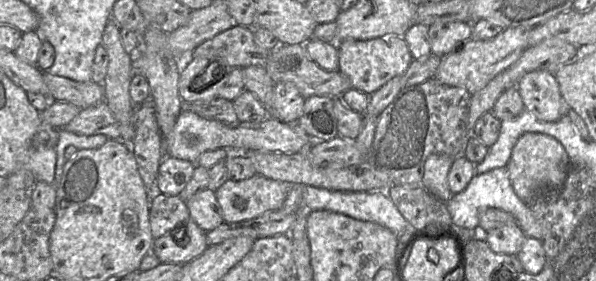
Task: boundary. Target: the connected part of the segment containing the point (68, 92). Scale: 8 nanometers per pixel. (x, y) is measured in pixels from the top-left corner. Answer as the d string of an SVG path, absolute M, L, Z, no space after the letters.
M46 71L43 72L43 79L49 89L51 101L70 102L81 109L104 101L102 84L92 80L79 82Z

